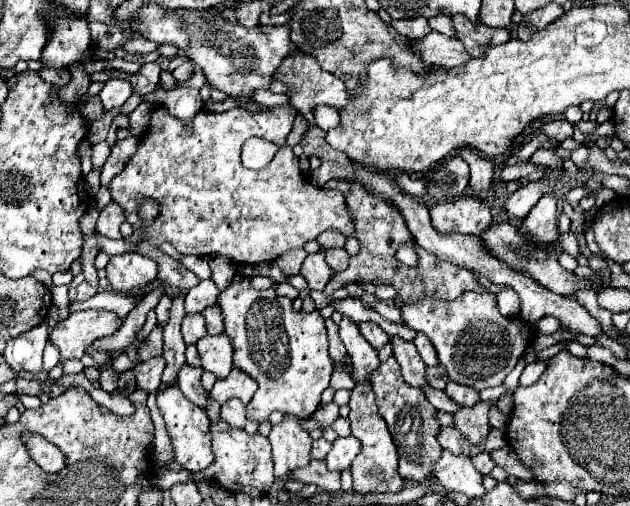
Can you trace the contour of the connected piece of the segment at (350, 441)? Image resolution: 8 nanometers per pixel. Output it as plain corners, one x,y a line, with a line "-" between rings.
353,435
351,437
339,437
339,439
335,439
333,441
333,449
329,451
329,455
325,459
327,467
331,471
333,469
345,471
351,465
351,461
355,459
355,455
359,453
359,449
361,449
359,439
355,439

